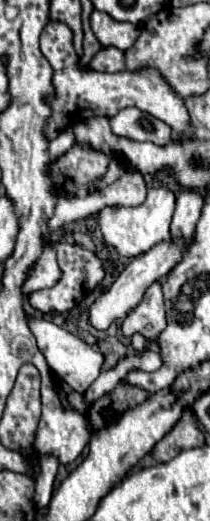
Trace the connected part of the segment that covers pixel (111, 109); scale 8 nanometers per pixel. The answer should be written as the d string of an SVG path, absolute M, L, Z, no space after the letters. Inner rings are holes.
M49 22L39 38L39 46L43 56L49 60L53 68L51 84L55 88L55 98L51 100L51 116L45 120L43 134L45 140L53 140L57 134L67 130L73 124L79 124L81 120L87 120L89 116L115 116L119 110L127 106L135 106L165 124L173 128L173 132L185 132L185 136L193 136L193 128L189 124L189 114L185 112L185 104L181 96L177 96L165 80L161 80L159 72L153 72L153 68L145 68L145 72L97 72L91 68L81 68L77 54L71 50L73 46L73 34L67 24L61 22Z

